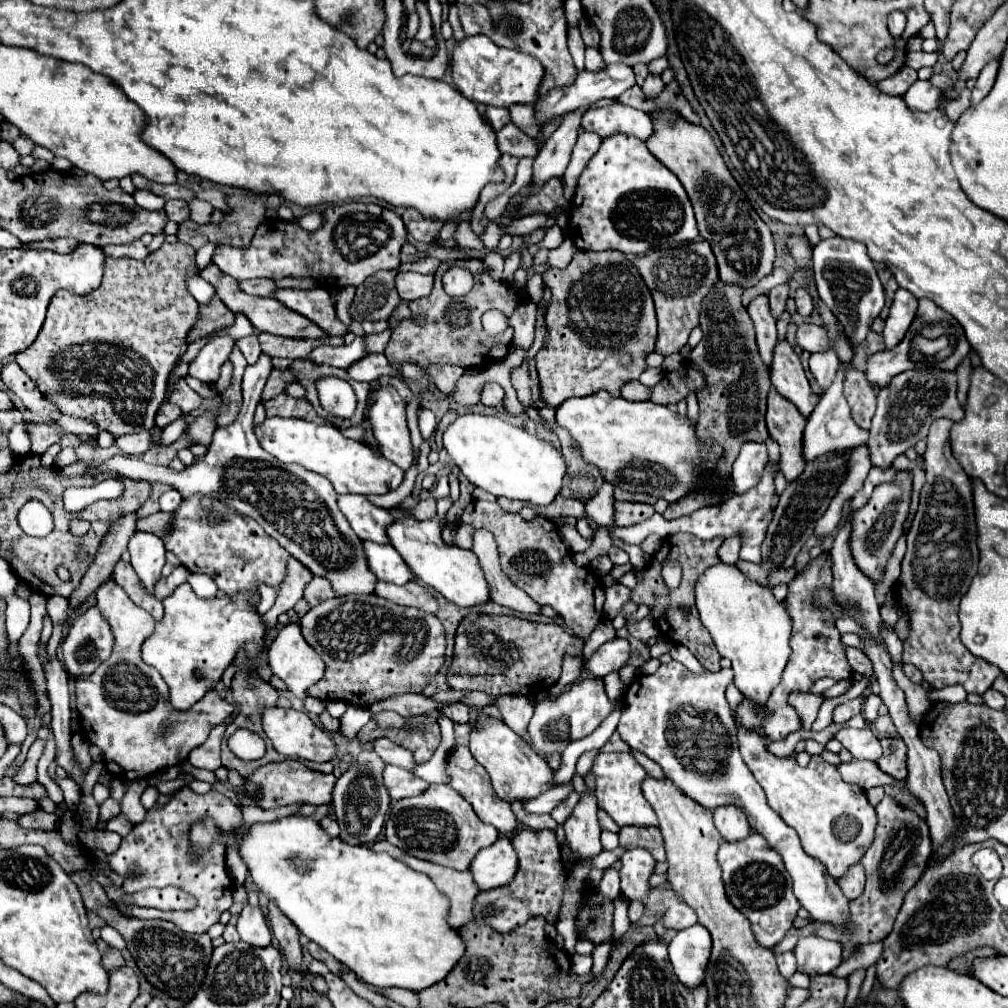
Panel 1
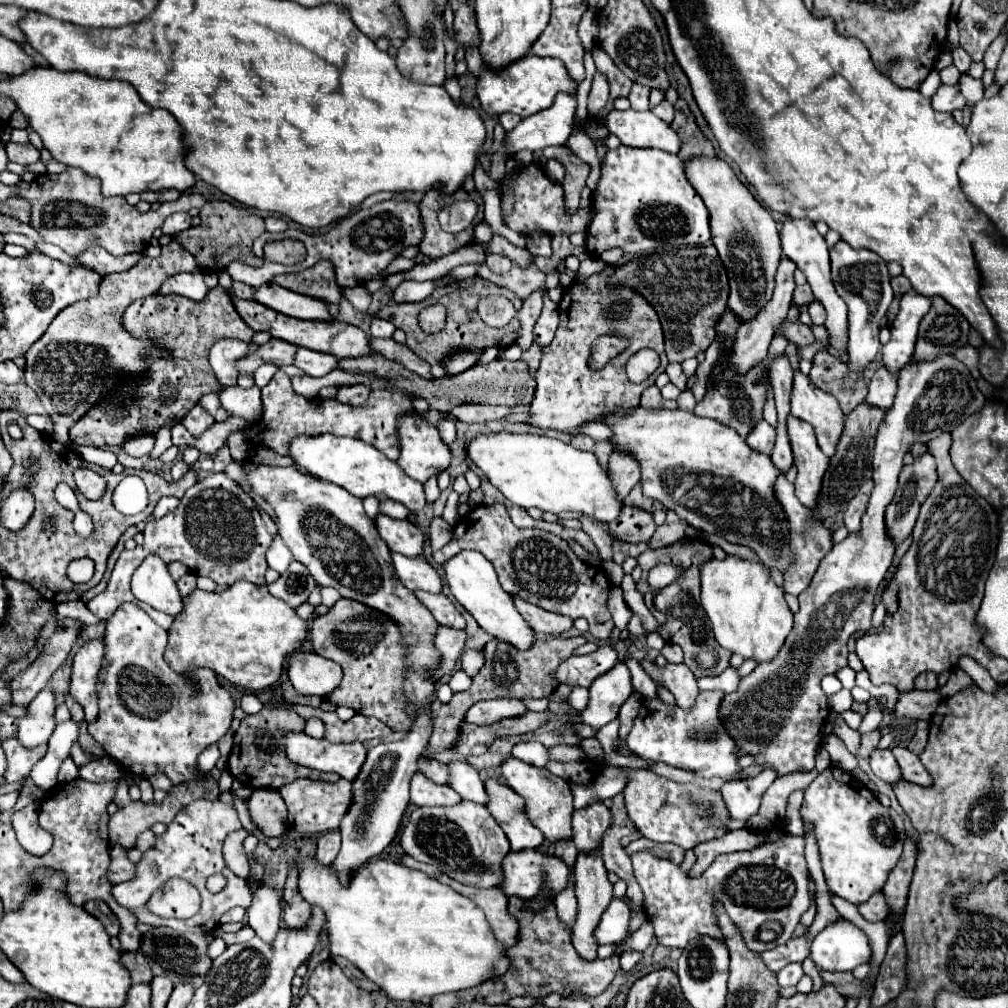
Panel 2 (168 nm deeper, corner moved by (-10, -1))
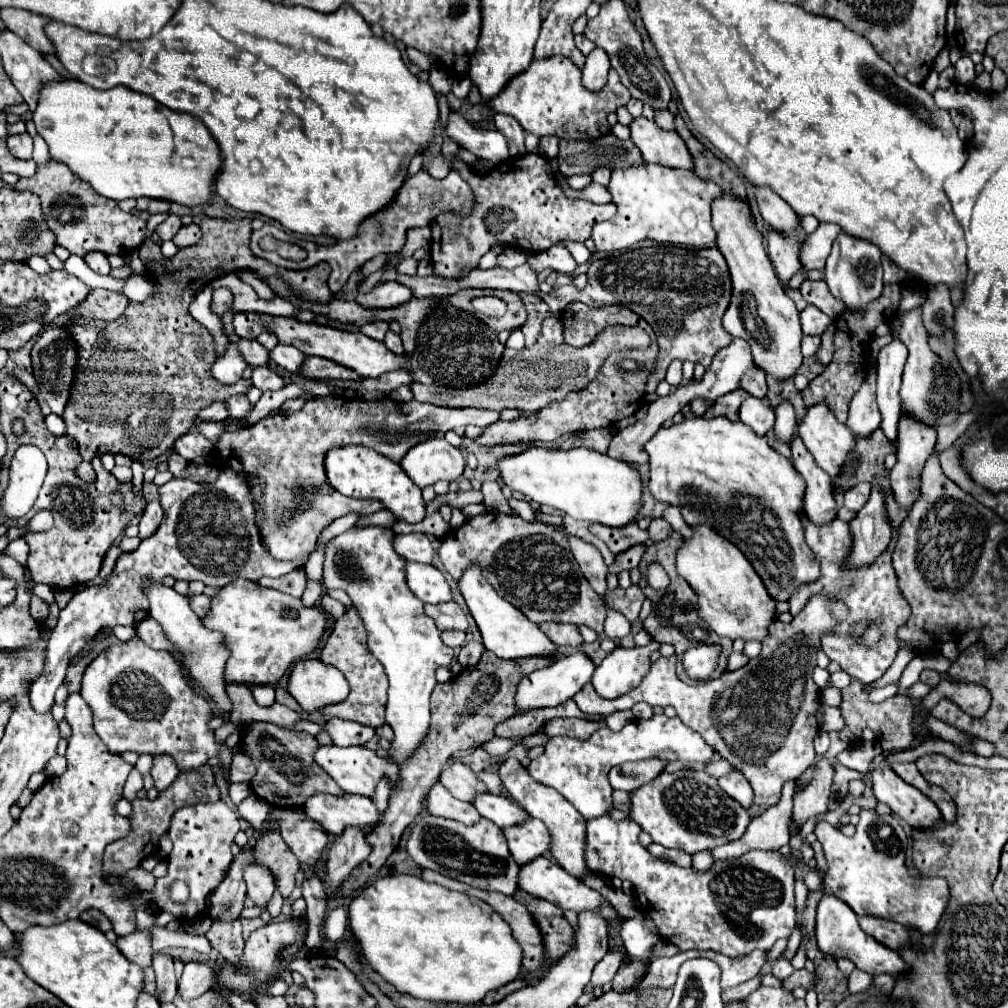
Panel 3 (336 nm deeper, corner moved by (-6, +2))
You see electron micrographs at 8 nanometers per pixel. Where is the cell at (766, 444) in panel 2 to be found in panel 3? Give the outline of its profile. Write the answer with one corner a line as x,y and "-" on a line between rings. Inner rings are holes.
746,398
740,408
740,422
750,426
758,436
766,436
766,432
774,426
774,410
766,404
764,398

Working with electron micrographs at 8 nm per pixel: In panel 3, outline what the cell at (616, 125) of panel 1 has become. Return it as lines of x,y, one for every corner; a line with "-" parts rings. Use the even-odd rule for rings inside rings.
644,116
636,118
630,124
632,140
644,154
644,160
650,164
662,164
666,168
686,168
692,170
694,162
690,150
680,140
678,132
668,132
658,128
656,122
646,120

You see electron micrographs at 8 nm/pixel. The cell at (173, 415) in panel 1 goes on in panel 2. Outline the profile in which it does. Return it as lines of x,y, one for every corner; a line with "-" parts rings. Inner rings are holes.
198,405
182,417
182,425
184,425
194,437
198,437
202,431
206,431
212,423
214,423
214,417
212,417
210,413
206,413
206,411
204,411
202,407
198,407

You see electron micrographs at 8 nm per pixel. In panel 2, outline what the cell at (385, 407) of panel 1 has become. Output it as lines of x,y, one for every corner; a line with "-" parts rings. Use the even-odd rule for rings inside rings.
400,413
398,421
396,421
396,433
398,433
398,441
400,441
400,457
398,457
398,465
406,471
406,475
410,475
412,479
426,483
428,477
448,469
450,465
450,449
442,443
438,429
430,423
426,423
426,419
418,413

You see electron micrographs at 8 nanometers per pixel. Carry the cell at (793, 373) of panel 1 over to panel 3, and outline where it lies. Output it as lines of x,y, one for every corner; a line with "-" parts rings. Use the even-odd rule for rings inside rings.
816,404
806,410
806,418
798,424
798,436
816,464
836,482
850,448
854,448
852,432
834,418
826,404

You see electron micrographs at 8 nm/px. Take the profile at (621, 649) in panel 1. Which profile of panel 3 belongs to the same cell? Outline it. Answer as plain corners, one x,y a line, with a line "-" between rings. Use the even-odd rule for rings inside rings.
576,652
570,656
562,656
558,662
524,676
516,688
516,698
514,698
516,700
516,714
526,712
526,710
534,710
534,708
554,708
554,706
566,702
586,682
590,682
592,672
594,672
592,660
584,652

